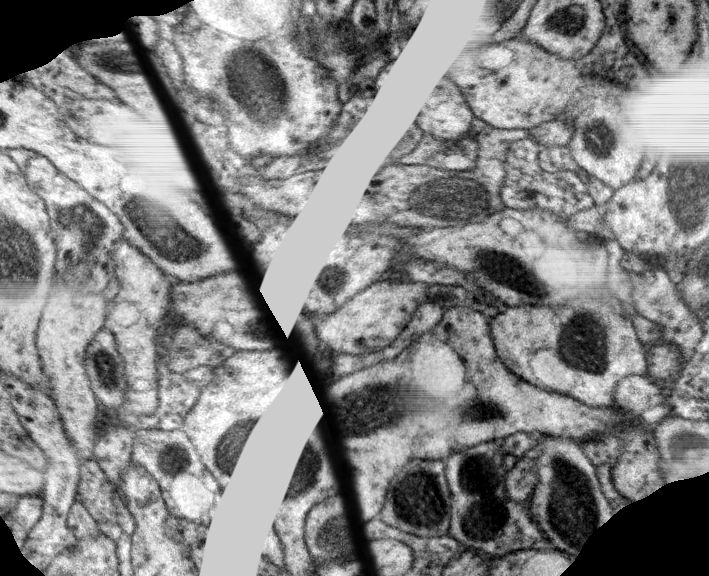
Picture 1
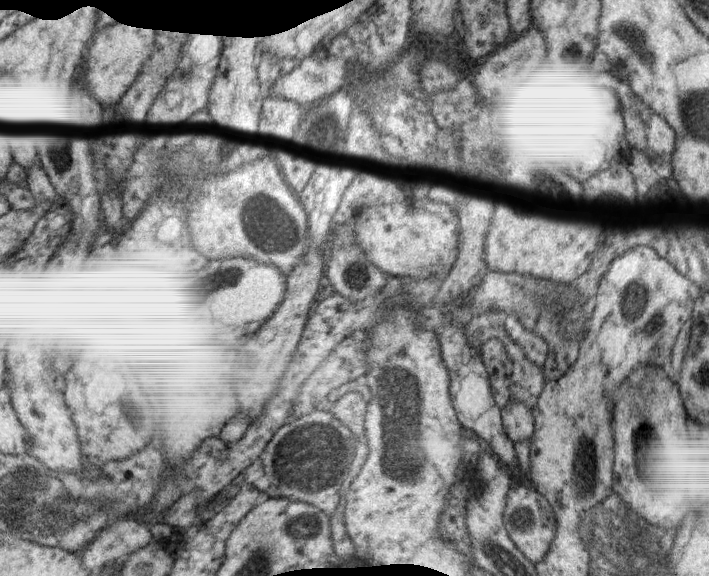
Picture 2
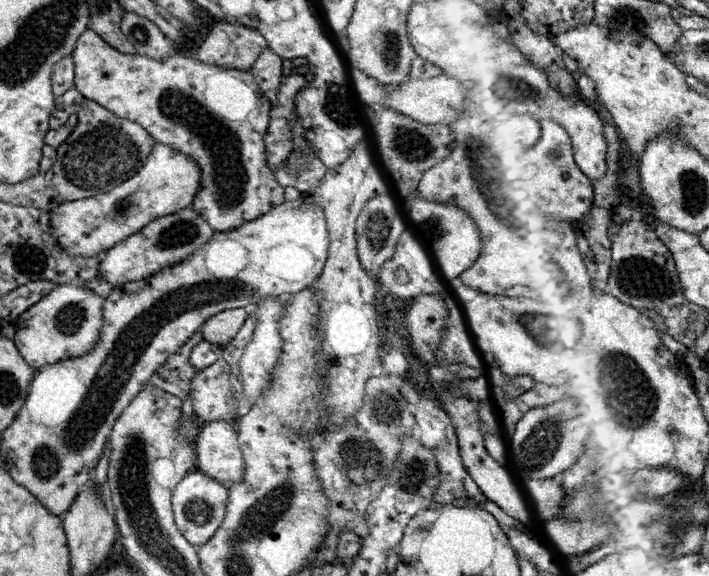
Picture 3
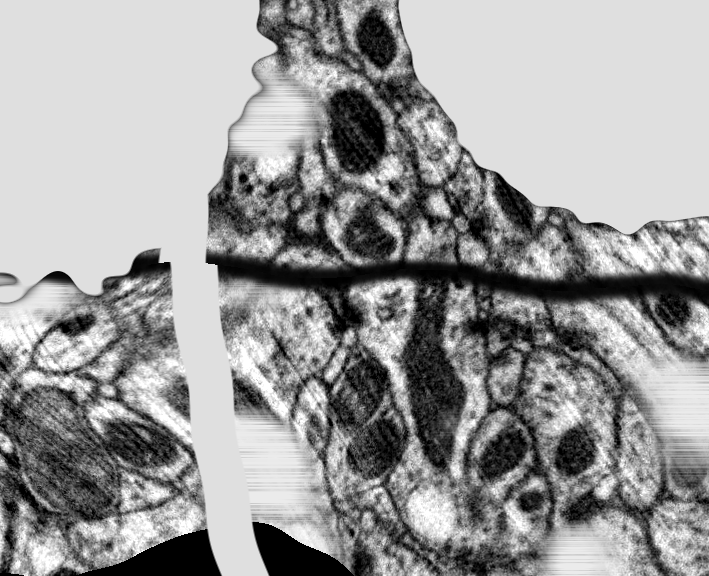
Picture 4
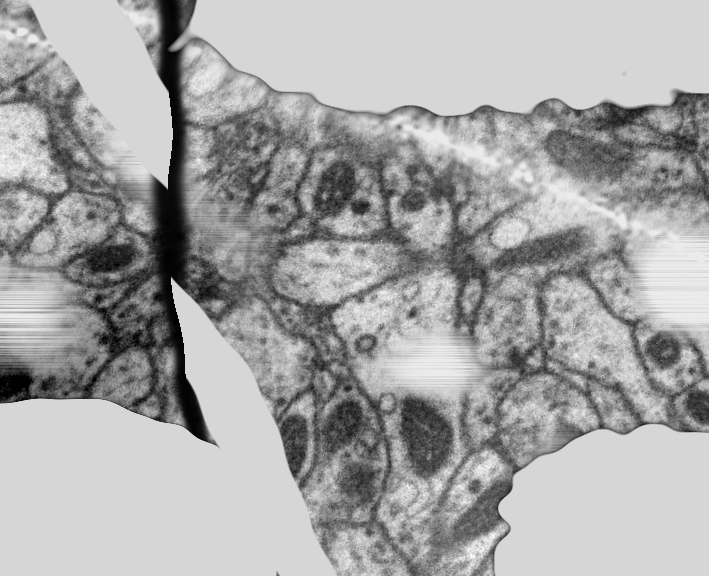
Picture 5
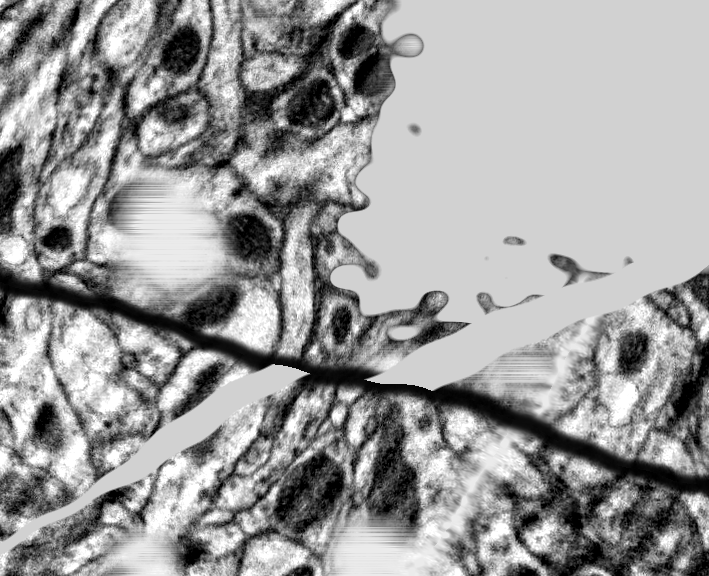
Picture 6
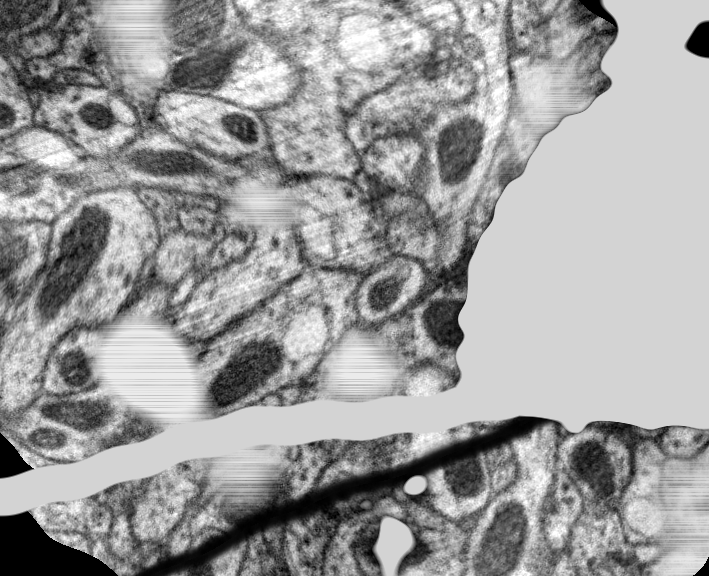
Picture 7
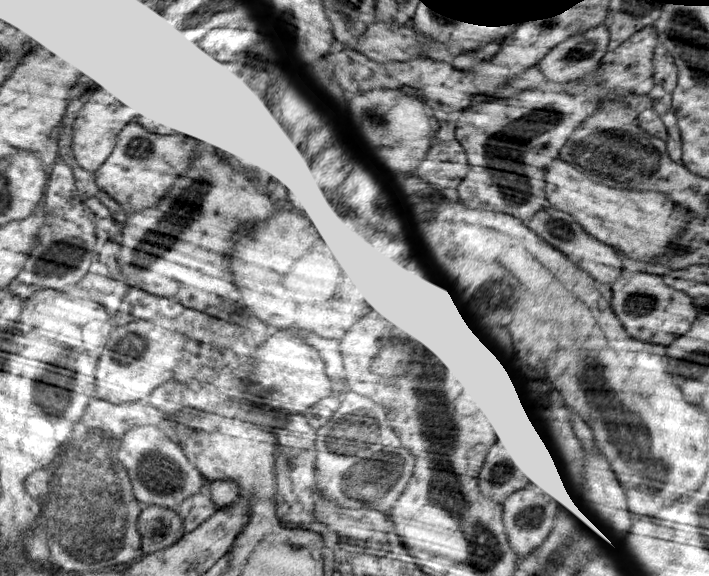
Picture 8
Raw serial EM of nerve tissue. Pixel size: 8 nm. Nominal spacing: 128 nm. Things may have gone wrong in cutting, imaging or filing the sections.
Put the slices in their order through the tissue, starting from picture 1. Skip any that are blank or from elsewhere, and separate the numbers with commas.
1, 6, 2, 7, 3, 8, 4, 5

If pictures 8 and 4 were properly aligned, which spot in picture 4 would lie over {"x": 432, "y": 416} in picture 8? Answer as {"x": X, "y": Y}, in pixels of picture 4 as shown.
{"x": 426, "y": 375}

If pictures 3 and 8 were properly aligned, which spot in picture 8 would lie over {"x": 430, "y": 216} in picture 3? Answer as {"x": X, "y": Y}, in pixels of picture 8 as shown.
{"x": 261, "y": 223}

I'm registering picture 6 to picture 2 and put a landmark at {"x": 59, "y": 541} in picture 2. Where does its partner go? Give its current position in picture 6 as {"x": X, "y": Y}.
{"x": 54, "y": 535}

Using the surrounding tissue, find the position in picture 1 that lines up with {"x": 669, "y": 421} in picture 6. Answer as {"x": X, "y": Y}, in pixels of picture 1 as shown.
{"x": 602, "y": 57}

